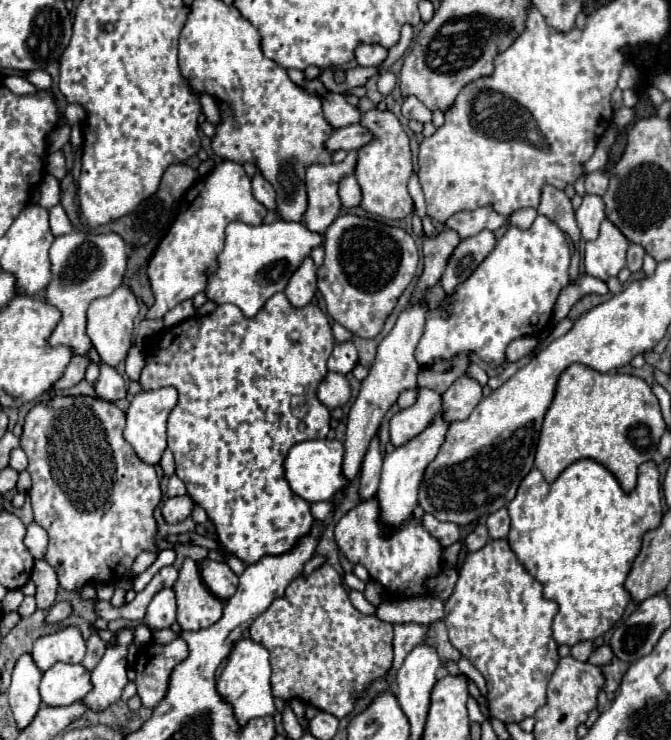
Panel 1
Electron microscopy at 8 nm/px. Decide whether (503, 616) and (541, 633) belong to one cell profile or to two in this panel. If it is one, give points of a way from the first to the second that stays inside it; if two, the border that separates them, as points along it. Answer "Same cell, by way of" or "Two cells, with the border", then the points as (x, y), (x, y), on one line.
Same cell, by way of (523, 623)

